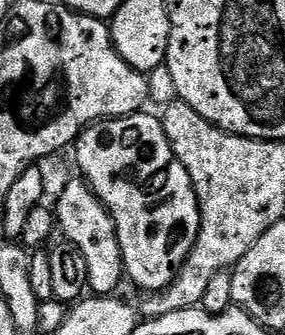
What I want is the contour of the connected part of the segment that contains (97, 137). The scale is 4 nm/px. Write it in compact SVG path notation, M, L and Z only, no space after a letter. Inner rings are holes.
M142 111L129 117L106 118L99 122L94 122L87 129L82 130L80 137L75 142L73 152L75 151L77 163L82 171L80 173L82 178L88 182L92 190L95 191L96 197L107 207L109 213L112 215L112 221L116 226L117 238L119 239L120 250L123 251L128 280L130 282L133 280L135 284L149 289L145 291L160 291L167 288L177 278L177 273L181 270L182 263L186 261L190 255L190 251L194 249L203 215L198 209L198 197L195 195L191 177L187 174L187 169L179 163L179 159L174 155L174 152L171 151L170 141L167 139L166 131L160 118L156 114L153 116L148 113L147 111Z

